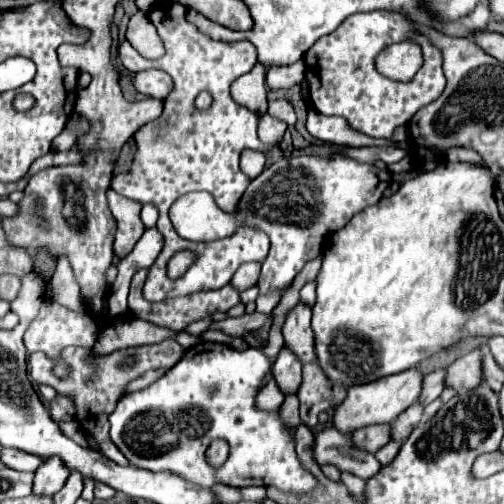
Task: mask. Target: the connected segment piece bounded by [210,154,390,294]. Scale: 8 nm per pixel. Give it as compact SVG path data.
M342 154L290 156L290 158L284 156L250 182L248 194L244 194L244 198L240 200L238 214L222 214L222 222L220 222L222 232L212 232L210 240L226 238L226 236L234 234L234 230L242 224L258 226L260 230L264 230L270 236L272 246L270 246L270 254L268 254L266 262L262 264L258 288L260 288L260 294L268 294L274 290L284 292L292 284L294 276L304 268L306 262L322 256L324 242L334 230L344 228L350 222L350 218L358 212L362 212L364 208L378 204L384 190L388 188L388 180L390 180L390 174L384 170L380 172L374 164L356 164L356 160L350 160L348 156L342 156Z

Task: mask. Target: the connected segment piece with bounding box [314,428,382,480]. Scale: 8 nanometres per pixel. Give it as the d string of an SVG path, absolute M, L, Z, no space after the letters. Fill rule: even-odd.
M326 428L316 434L314 440L314 460L318 466L334 464L342 472L354 474L362 480L370 480L382 468L380 462L350 444L350 434L340 434L336 428Z

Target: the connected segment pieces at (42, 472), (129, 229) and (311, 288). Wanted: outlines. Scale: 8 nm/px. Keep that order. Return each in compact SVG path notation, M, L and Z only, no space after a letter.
M56 456L54 458L48 458L36 470L32 494L34 496L54 496L64 486L64 482L66 482L68 476L70 476L70 472L62 464L60 458L56 458Z
M108 190L108 206L116 218L116 242L114 242L114 254L118 258L124 258L130 254L138 238L144 234L144 224L140 220L142 204L134 202L130 198L124 198L116 194L114 190Z
M308 282L308 284L300 290L300 296L302 296L300 300L312 308L312 304L314 304L314 300L316 300L316 282Z

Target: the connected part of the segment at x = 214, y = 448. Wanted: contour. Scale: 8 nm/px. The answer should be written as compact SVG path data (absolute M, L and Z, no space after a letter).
M216 440L208 448L208 464L212 468L220 468L228 458L228 444L224 440Z

